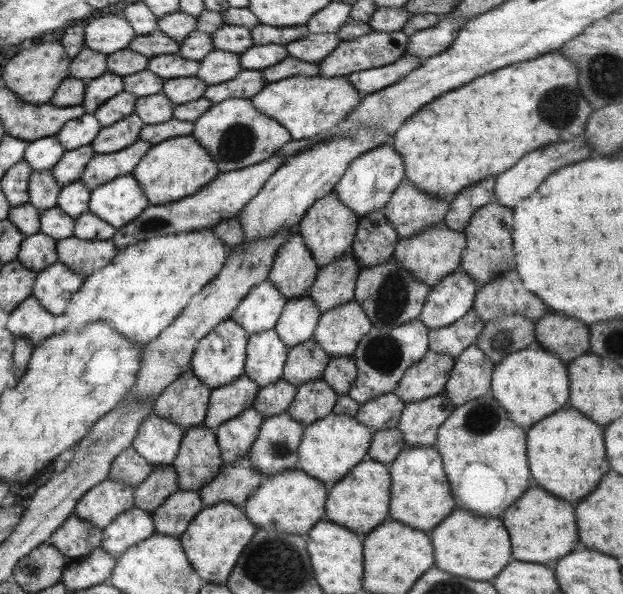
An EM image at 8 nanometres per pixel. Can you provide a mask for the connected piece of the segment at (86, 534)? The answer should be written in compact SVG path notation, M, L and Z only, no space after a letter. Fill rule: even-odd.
M71 513L49 537L47 543L57 548L57 551L68 560L73 560L99 547L101 538L102 529L89 522L83 522L81 518Z

